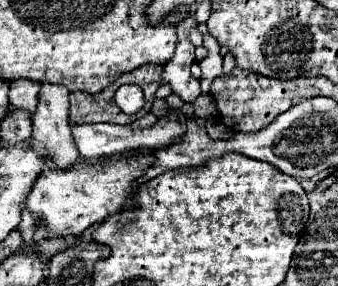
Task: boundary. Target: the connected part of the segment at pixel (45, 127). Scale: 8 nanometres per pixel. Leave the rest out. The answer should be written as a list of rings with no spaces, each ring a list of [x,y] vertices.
[[[42,83],[38,107],[36,107],[36,115],[32,117],[34,119],[34,125],[32,125],[32,143],[34,143],[34,147],[40,153],[44,149],[48,149],[48,153],[50,153],[50,157],[56,163],[58,169],[66,169],[72,163],[76,163],[76,159],[78,159],[76,143],[72,139],[70,123],[68,123],[68,95],[70,95],[70,91],[64,85]]]

